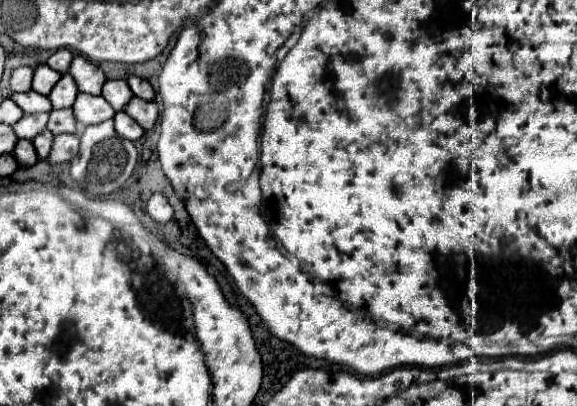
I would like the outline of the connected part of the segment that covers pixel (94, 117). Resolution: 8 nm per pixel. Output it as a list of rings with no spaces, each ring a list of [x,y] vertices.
[[[80,93],[76,97],[76,103],[72,105],[72,111],[76,115],[76,121],[80,121],[82,125],[102,123],[106,119],[112,119],[114,113],[116,113],[106,103],[104,97],[94,97],[94,95],[86,95],[86,93]]]

